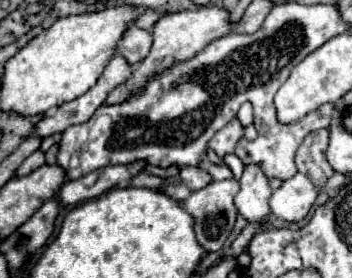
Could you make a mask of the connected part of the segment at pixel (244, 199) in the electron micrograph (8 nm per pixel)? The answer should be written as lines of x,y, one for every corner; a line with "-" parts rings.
246,166
240,178
240,192
234,198
238,212
248,222
262,224
270,214
270,196
272,196
272,190
260,166

